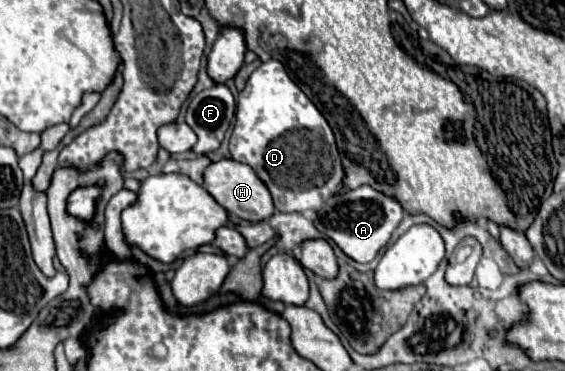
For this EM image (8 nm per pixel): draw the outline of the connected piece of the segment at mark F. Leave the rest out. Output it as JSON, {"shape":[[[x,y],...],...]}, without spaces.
{"shape":[[[217,83],[211,89],[199,91],[187,107],[187,125],[197,135],[193,151],[207,155],[219,149],[233,117],[235,97],[227,85]]]}

